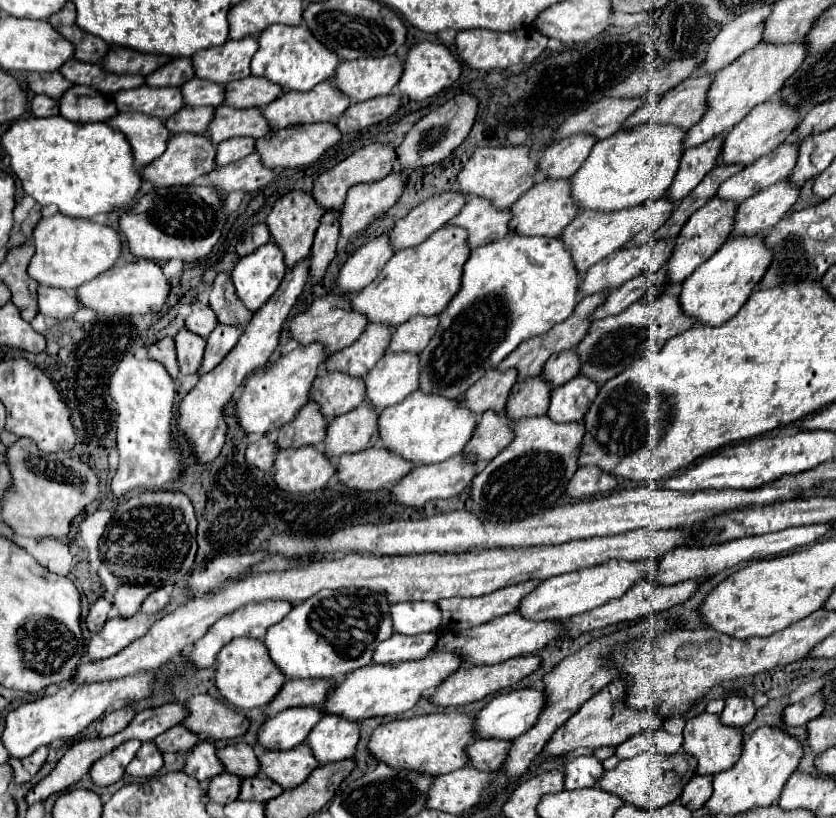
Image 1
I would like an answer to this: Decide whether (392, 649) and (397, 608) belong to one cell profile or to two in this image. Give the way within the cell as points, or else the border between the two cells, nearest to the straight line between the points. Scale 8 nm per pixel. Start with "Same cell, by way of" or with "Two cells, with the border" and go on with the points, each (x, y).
Two cells, with the border (393, 632), (401, 633), (402, 635), (407, 636), (414, 636), (419, 635), (420, 633), (437, 631)

